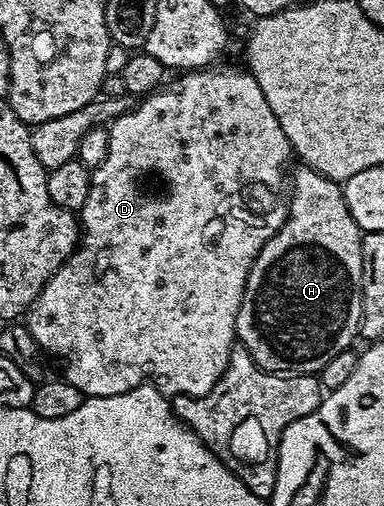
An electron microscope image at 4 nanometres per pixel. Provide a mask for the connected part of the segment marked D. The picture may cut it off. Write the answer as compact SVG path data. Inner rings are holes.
M197 69L187 72L183 76L181 83L165 86L154 95L141 98L138 105L133 106L131 111L127 111L122 117L118 117L107 128L110 137L110 149L106 153L106 161L102 161L102 165L98 165L92 171L92 184L90 185L90 197L86 197L86 205L78 213L78 222L82 228L82 238L75 251L72 252L70 258L64 262L62 267L54 273L52 280L42 289L42 293L35 301L33 301L30 310L26 315L26 326L28 331L34 337L37 348L41 352L45 351L48 355L53 355L60 362L59 374L70 385L74 385L74 389L81 391L86 397L101 399L102 397L114 397L126 393L130 389L134 389L143 383L151 383L161 388L165 396L173 395L194 395L202 396L210 393L210 389L214 389L214 385L222 377L222 373L228 364L228 358L232 352L234 344L237 342L236 337L236 318L238 317L238 309L240 302L244 296L244 286L248 280L250 269L254 265L254 261L258 257L258 253L266 245L266 241L270 237L274 237L274 233L286 221L288 216L288 200L289 192L286 190L286 171L284 175L284 166L288 163L288 158L293 158L294 152L290 141L286 137L286 133L282 133L282 125L278 125L278 119L274 117L274 113L270 110L270 105L266 102L266 97L262 97L262 89L258 85L258 81L247 70L241 71L212 71L216 69Z

